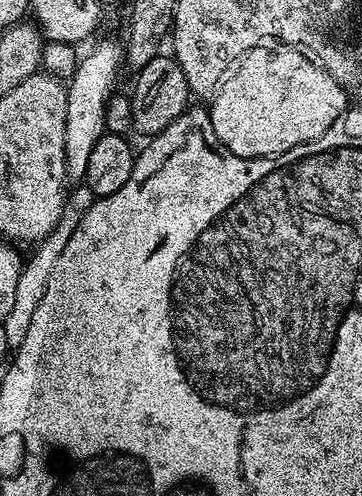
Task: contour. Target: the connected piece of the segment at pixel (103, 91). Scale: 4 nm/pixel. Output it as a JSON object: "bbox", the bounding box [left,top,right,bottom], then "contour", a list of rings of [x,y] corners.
{"bbox":[66,41,124,180],"contour":[[[118,41],[100,42],[88,55],[81,57],[67,83],[66,96],[66,172],[72,180],[83,179],[86,164],[90,164],[90,152],[94,152],[94,144],[105,134],[104,117],[107,104],[117,89],[116,81],[120,78],[120,70],[124,66],[124,48]]]}

